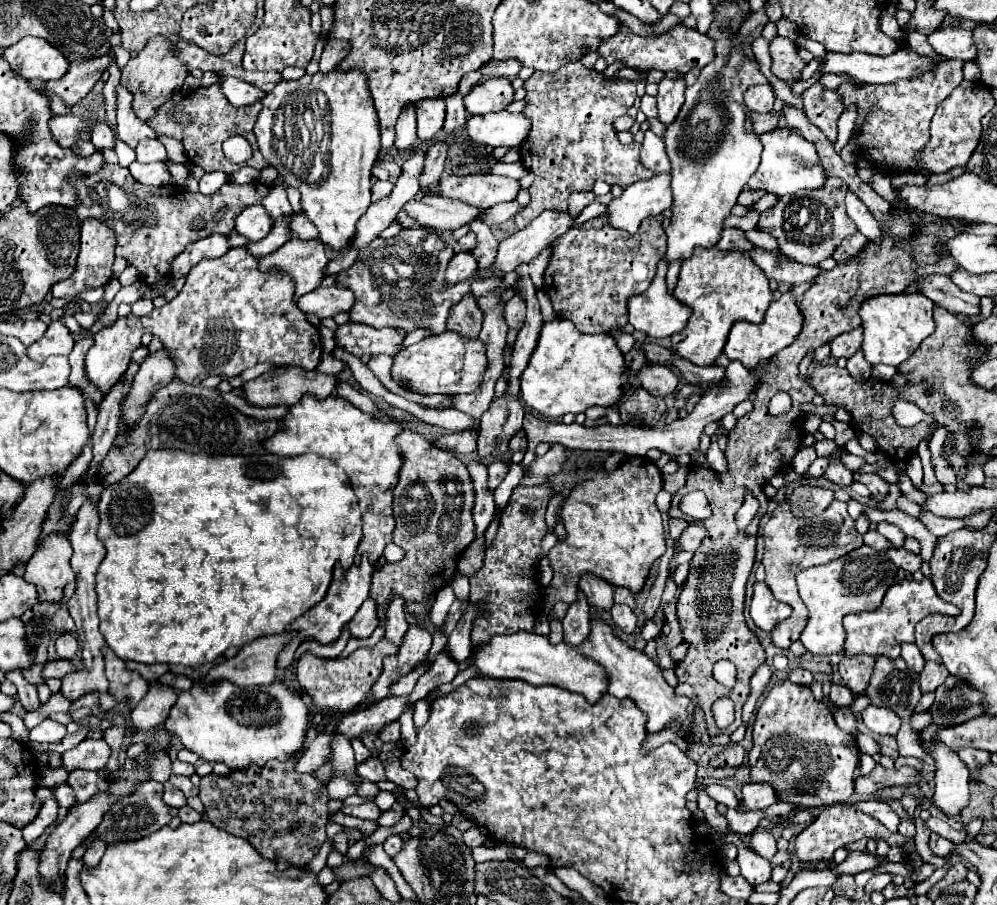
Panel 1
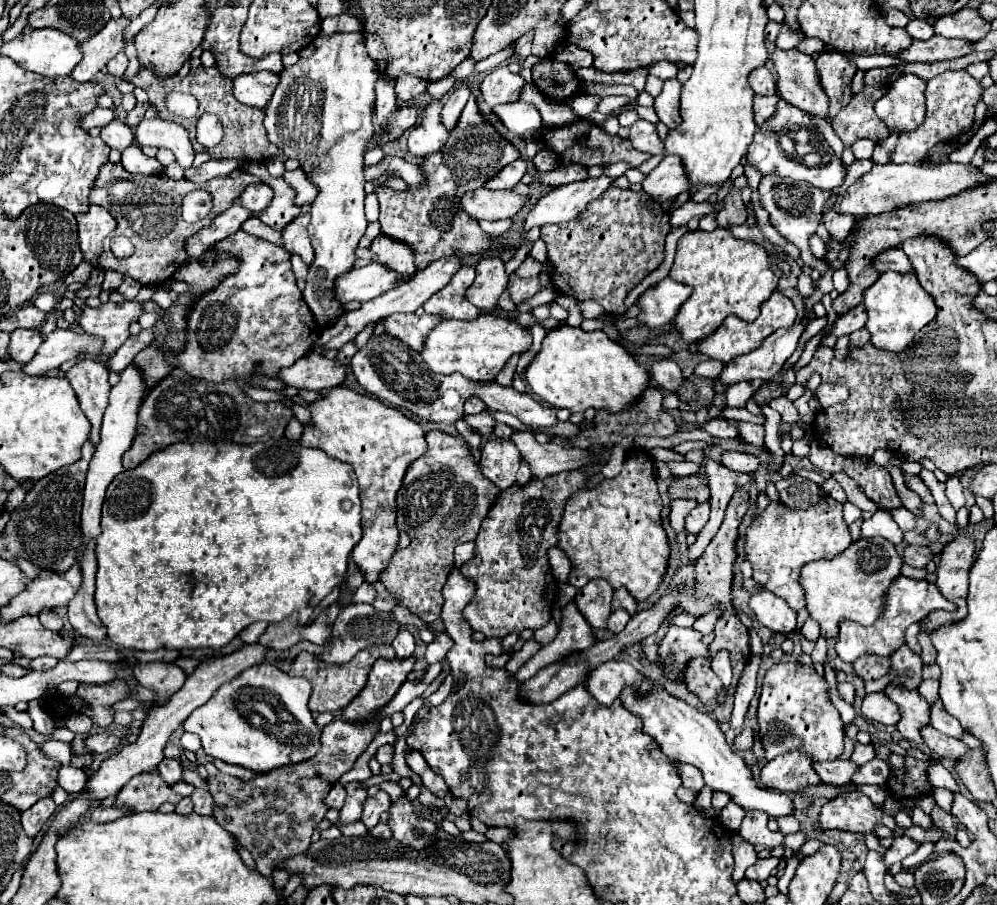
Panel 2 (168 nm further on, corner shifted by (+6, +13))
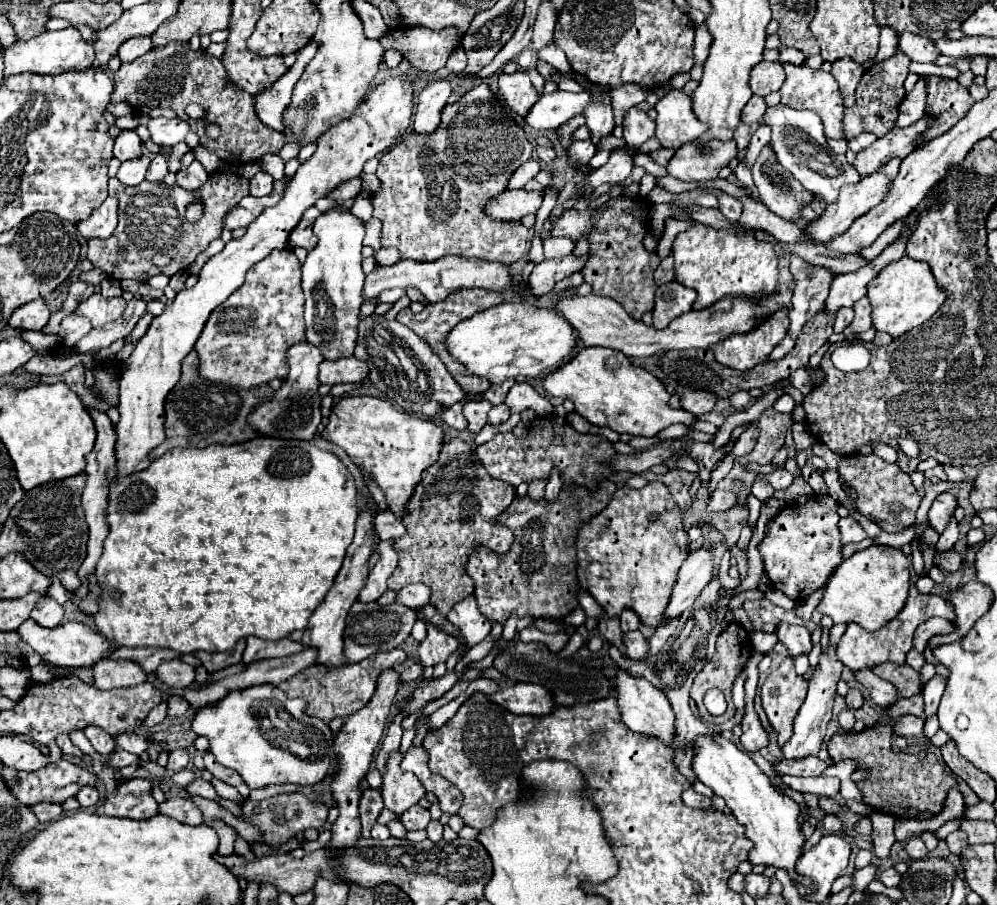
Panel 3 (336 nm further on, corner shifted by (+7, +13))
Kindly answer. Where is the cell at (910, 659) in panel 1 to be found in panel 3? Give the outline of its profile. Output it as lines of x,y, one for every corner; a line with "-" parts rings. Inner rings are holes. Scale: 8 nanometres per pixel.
930,618
926,620
924,624
918,626
916,634
914,634
914,648
918,652
924,652
924,648
928,646
928,640
934,638
934,636
940,636
940,634
950,634
954,632
956,626
950,622
950,620
944,620
944,618

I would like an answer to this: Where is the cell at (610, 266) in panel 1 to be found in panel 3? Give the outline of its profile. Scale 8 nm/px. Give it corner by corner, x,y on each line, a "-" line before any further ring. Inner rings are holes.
618,196
610,200
610,204
612,206
604,210
596,224
592,224
592,216
596,214
596,210
564,210
562,218
552,228
552,236
568,236
576,242
586,230
590,230
592,256
582,270
584,282
592,286
594,294
618,300
634,320
642,320
644,312
654,310
654,292
658,288
654,282
654,270
658,268
660,258
656,252
646,250
642,244
644,234
652,232
648,222
652,202
648,198
638,200

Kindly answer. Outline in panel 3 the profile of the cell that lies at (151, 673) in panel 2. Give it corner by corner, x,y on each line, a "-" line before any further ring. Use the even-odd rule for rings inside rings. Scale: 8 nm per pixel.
170,660
170,662
162,662
156,674
170,688
186,688
194,682
196,670
182,660

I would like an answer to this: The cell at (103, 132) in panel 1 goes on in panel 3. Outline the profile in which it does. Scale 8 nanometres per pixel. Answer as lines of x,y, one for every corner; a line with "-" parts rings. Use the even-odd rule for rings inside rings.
124,130
116,136
116,144
114,144
114,156
120,162
126,160
134,160
142,156
142,142
138,138
138,134
134,130

